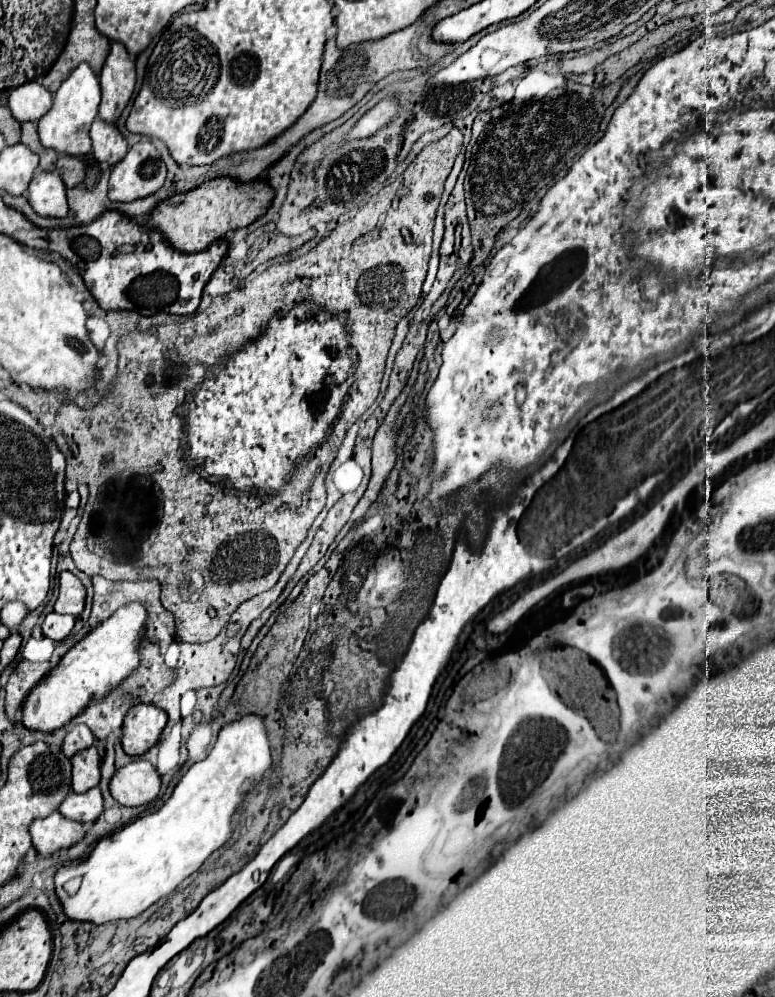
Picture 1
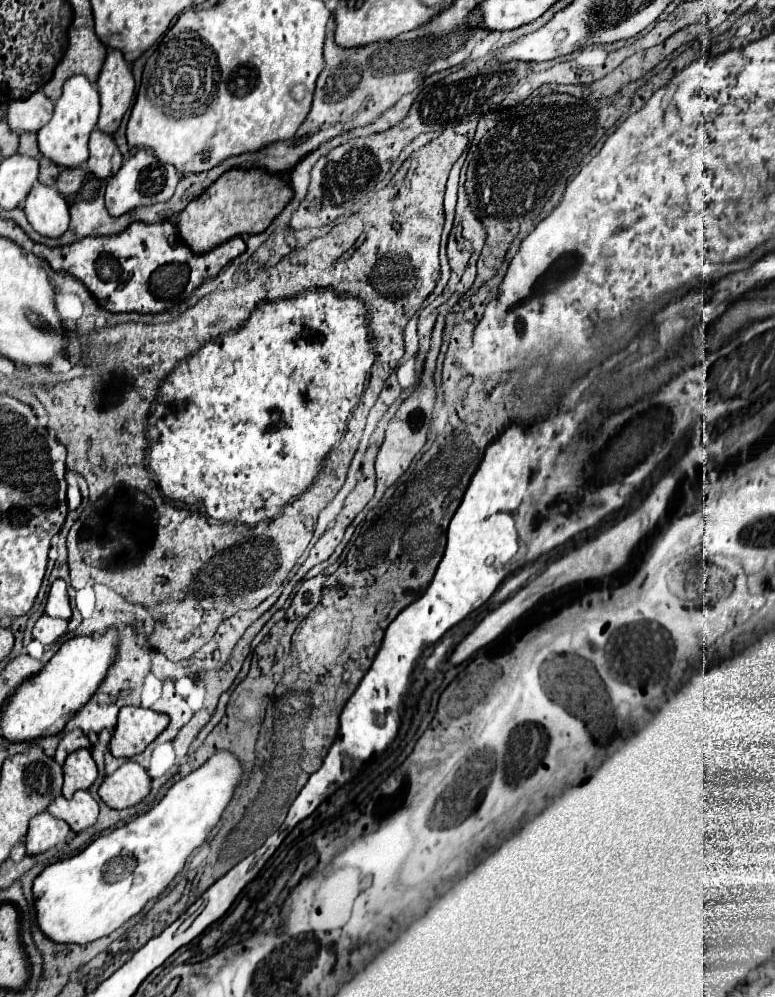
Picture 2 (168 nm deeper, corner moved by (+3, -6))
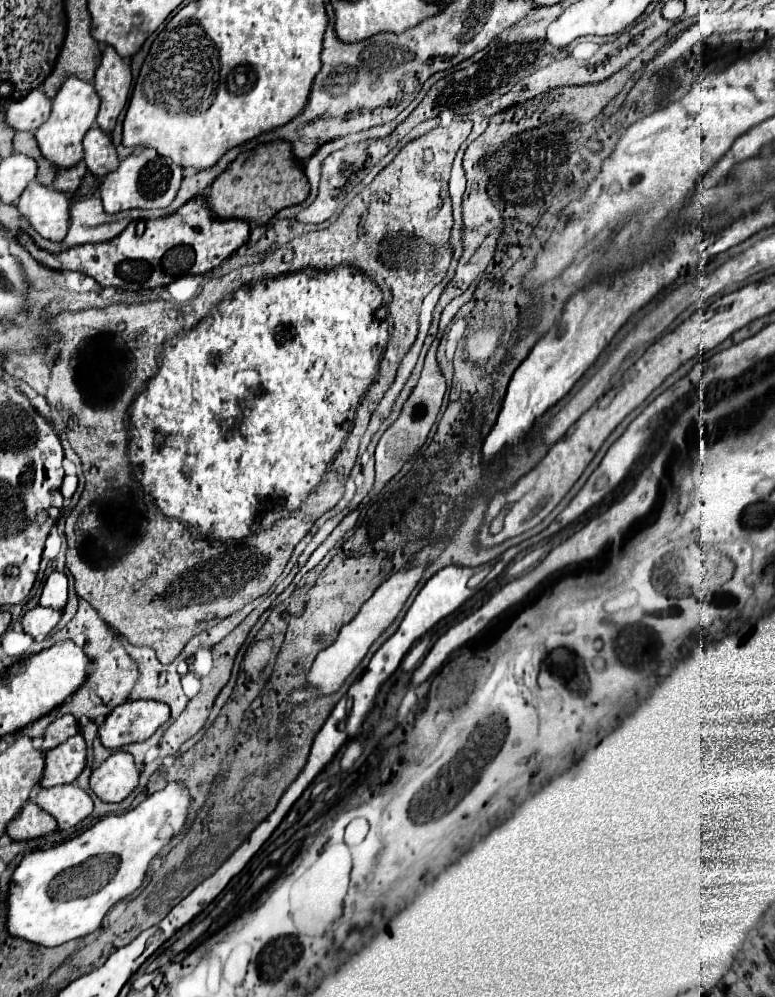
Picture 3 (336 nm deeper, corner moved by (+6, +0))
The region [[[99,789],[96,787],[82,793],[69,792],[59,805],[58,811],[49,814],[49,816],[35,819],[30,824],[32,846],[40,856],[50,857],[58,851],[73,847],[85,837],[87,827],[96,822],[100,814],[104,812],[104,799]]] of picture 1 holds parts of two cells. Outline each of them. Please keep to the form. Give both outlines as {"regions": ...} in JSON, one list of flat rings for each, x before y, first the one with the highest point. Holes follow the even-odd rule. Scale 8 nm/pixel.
{"regions":[[[99,787,90,788,87,792,69,792,59,805,58,812,75,822,81,822,85,826,97,821,104,812,104,799]],[[58,811,35,819,30,824,32,846,40,856,50,857,78,844,85,837,87,826,64,818]]]}

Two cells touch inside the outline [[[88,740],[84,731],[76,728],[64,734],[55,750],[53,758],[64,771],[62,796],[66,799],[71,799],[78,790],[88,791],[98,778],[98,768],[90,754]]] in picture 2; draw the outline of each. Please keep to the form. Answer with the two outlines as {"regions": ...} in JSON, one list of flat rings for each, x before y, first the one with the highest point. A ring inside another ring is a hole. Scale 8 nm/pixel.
{"regions":[[[79,728,66,732,64,737,60,739,60,743,55,750,54,760,56,760,58,764,64,765,64,761,67,760,67,757,71,752,91,748,91,744,88,740,84,731,80,731]],[[90,749,76,750,71,752,64,761,62,765,64,771,62,796,64,798,71,799,78,790,88,791,98,778,98,768,90,753]]]}

